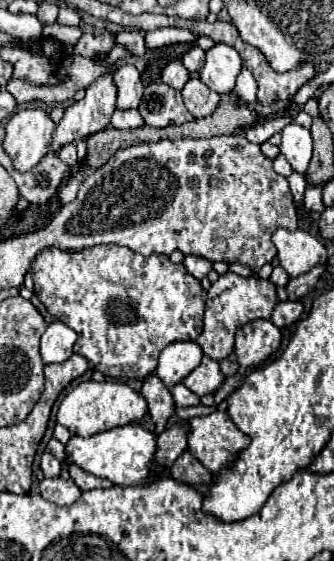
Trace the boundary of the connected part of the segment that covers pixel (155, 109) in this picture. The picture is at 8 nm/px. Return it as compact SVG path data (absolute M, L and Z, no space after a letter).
M151 82L145 88L139 112L145 124L155 128L165 128L169 124L183 124L193 120L181 100L181 92L167 86L165 82Z

